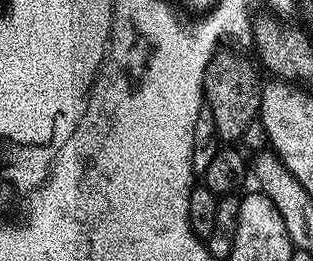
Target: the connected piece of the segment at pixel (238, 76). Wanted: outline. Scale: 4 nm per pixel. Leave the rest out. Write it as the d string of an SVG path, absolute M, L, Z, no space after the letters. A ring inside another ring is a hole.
M219 50L212 56L207 67L203 79L203 95L206 109L213 114L215 135L220 141L239 142L235 140L241 139L250 130L251 123L256 123L263 97L263 84L259 80L260 69L256 61L251 60L246 60L235 52Z

